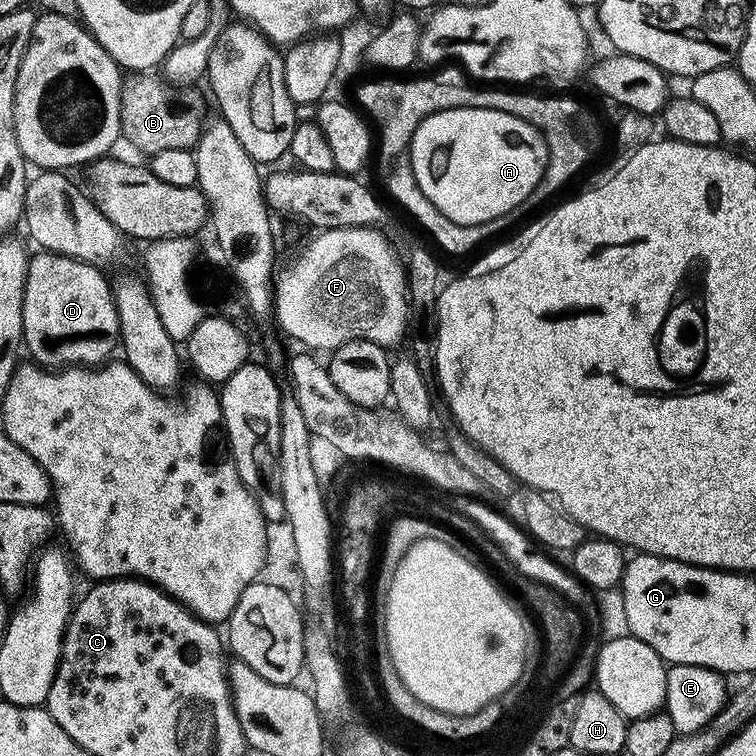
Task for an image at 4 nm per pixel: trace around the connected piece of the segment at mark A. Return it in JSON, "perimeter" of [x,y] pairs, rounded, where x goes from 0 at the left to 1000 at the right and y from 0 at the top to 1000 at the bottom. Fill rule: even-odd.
{"perimeter":[[[644,140],[585,146],[562,156],[548,172],[548,183],[540,189],[538,216],[545,218],[548,235],[574,267],[574,272],[598,296],[636,296],[648,294],[675,278],[680,278],[712,246],[725,218],[725,188],[720,176],[680,151],[653,146]]]}

